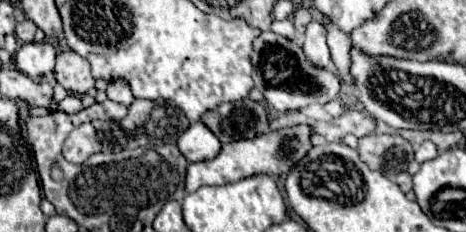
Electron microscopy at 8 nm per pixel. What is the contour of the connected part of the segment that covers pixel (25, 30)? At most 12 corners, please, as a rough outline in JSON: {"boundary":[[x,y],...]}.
{"boundary":[[31,19],[17,25],[17,37],[31,43],[37,31]]}

